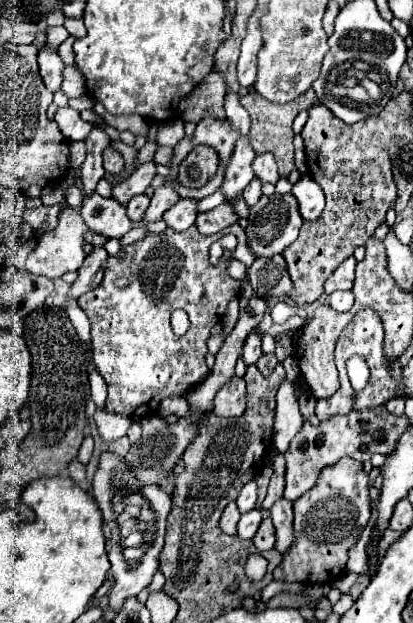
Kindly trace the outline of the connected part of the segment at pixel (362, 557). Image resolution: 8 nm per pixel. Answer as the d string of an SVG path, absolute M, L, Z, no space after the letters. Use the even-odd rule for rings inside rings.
M374 486L370 487L370 498L371 498L371 518L369 519L369 524L365 527L365 530L361 533L361 538L359 542L349 550L349 562L347 562L347 570L349 572L357 572L357 574L366 574L369 577L374 577L376 571L372 570L370 566L366 563L368 562L367 552L365 552L365 546L367 546L370 536L371 528L375 523L375 518L377 517L377 511L375 510L375 504L377 498L379 497L379 489L375 489Z

